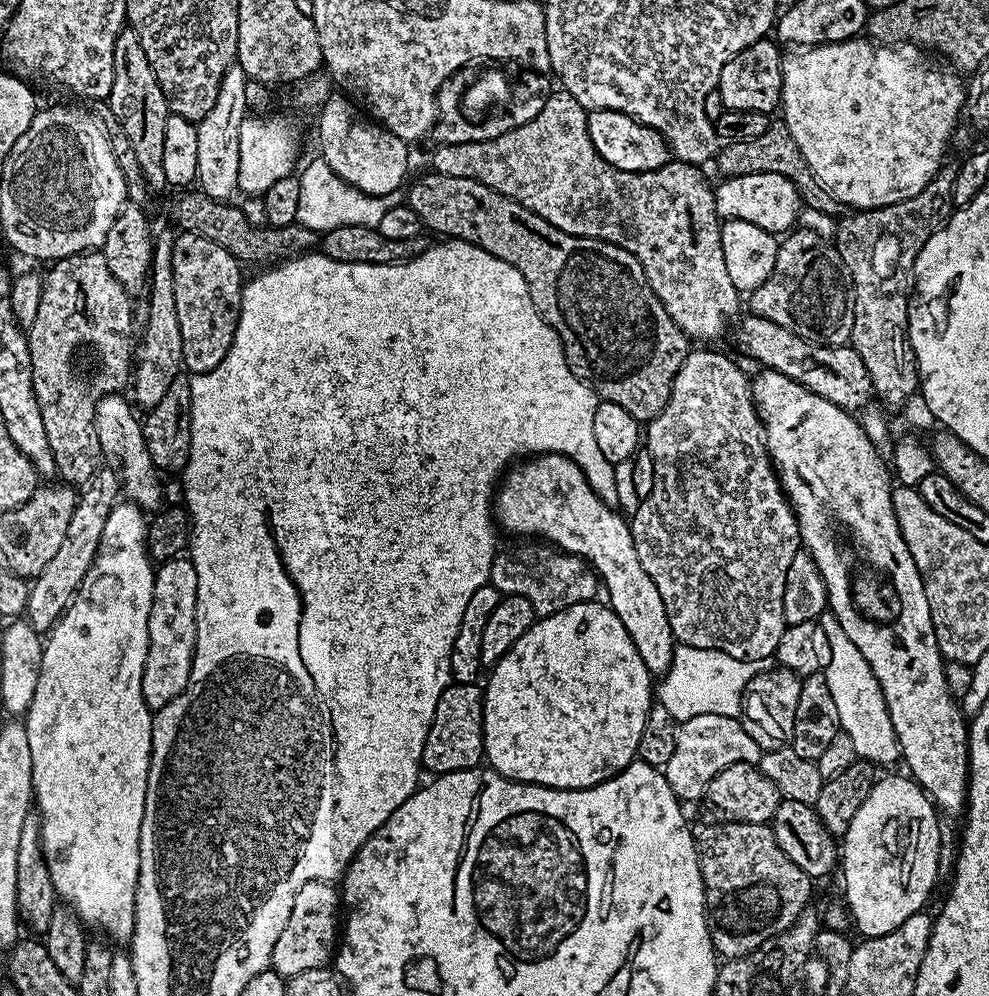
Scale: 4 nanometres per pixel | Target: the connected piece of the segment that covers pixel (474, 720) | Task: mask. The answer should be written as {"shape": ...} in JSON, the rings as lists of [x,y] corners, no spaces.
{"shape":[[[479,683],[449,684],[438,698],[426,742],[422,746],[420,763],[425,773],[445,776],[448,772],[461,772],[475,768],[484,755],[484,690]]]}

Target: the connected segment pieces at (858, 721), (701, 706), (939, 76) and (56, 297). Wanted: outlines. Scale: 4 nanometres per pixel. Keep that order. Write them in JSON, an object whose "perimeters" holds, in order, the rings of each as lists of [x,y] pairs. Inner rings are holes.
{"perimeters":[[[[824,614],[818,623],[822,630],[826,630],[826,639],[830,642],[830,666],[824,668],[822,675],[826,678],[826,686],[830,686],[834,703],[838,705],[841,729],[848,735],[850,742],[854,742],[857,757],[877,766],[899,761],[898,738],[894,734],[878,678],[874,678],[874,670],[870,670],[870,662],[866,662],[866,658],[862,658],[862,650],[858,650],[858,646],[846,638],[846,630],[842,630],[835,616]]],[[[677,643],[672,661],[658,684],[658,702],[670,710],[677,722],[698,718],[698,714],[722,714],[739,717],[744,703],[746,686],[760,672],[768,671],[768,660],[739,660],[718,650],[695,648]]],[[[853,38],[837,44],[814,44],[789,52],[792,53],[784,56],[784,65],[782,66],[782,94],[779,106],[779,111],[784,112],[782,123],[790,130],[794,142],[798,142],[798,150],[802,150],[802,158],[806,158],[816,179],[841,206],[847,206],[852,210],[890,206],[894,202],[902,202],[906,198],[914,198],[914,194],[921,192],[932,181],[932,177],[942,167],[942,161],[945,159],[945,157],[943,158],[944,151],[948,148],[948,139],[951,138],[960,116],[962,120],[962,113],[966,108],[966,88],[963,83],[960,85],[962,76],[959,71],[948,66],[943,68],[940,64],[931,64],[924,57],[925,49],[914,44],[900,43],[889,46],[875,43],[868,38]]],[[[89,250],[80,252],[77,256],[67,256],[55,261],[52,268],[44,276],[44,290],[42,292],[42,303],[38,306],[38,314],[34,317],[34,322],[27,328],[28,345],[30,346],[30,366],[32,367],[32,381],[34,382],[34,394],[38,398],[38,410],[42,410],[42,422],[46,426],[46,438],[50,438],[50,450],[54,450],[54,462],[59,479],[68,486],[83,486],[88,483],[88,479],[102,466],[102,455],[100,453],[98,433],[95,430],[95,410],[96,404],[104,396],[112,393],[119,393],[123,384],[129,383],[134,371],[134,340],[132,344],[132,304],[130,293],[126,291],[110,274],[110,266],[106,266],[106,258],[103,251]]]]}

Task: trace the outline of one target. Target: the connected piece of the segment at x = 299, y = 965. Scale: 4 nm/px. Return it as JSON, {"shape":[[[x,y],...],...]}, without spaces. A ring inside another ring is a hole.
{"shape":[[[311,880],[298,890],[294,898],[294,906],[290,910],[290,918],[286,922],[286,930],[278,934],[278,942],[274,942],[272,951],[271,971],[279,976],[291,978],[302,974],[306,970],[325,967],[333,959],[334,953],[338,948],[338,920],[336,924],[336,915],[342,912],[342,896],[335,883],[327,880]]]}

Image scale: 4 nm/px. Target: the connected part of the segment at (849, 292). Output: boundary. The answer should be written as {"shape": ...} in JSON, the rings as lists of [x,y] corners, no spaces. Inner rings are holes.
{"shape":[[[803,226],[789,231],[779,241],[776,250],[774,270],[762,286],[758,286],[747,297],[746,304],[750,307],[751,315],[767,316],[783,322],[786,330],[798,334],[811,344],[827,344],[829,346],[844,346],[852,339],[854,330],[854,298],[856,291],[852,288],[852,275],[848,273],[846,262],[838,254],[835,243],[828,244],[819,232],[811,232]]]}

